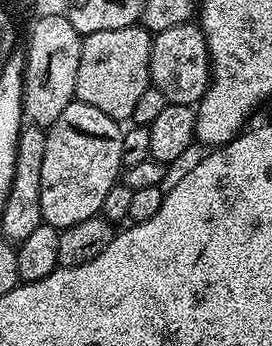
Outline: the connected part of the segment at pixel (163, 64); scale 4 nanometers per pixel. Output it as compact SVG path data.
M187 22L178 24L178 28L166 28L166 32L158 32L152 40L150 48L150 64L148 65L148 77L151 85L161 90L167 103L182 104L195 107L208 91L208 84L212 80L212 64L208 60L208 45L204 39L199 25Z

